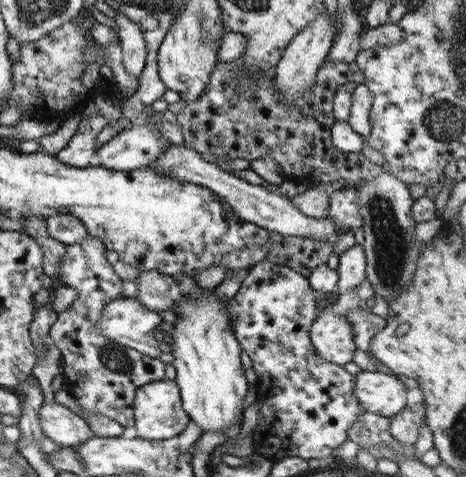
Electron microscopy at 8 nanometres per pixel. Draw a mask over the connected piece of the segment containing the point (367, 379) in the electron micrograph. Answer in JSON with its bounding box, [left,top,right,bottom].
[353,371,407,420]

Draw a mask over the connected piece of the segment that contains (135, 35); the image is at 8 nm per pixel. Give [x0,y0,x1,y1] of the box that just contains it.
[114,10,146,80]

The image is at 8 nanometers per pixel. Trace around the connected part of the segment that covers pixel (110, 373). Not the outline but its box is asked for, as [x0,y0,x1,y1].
[48,234,164,428]

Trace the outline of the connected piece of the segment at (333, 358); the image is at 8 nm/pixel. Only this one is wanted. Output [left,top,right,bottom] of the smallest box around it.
[308,306,356,365]

